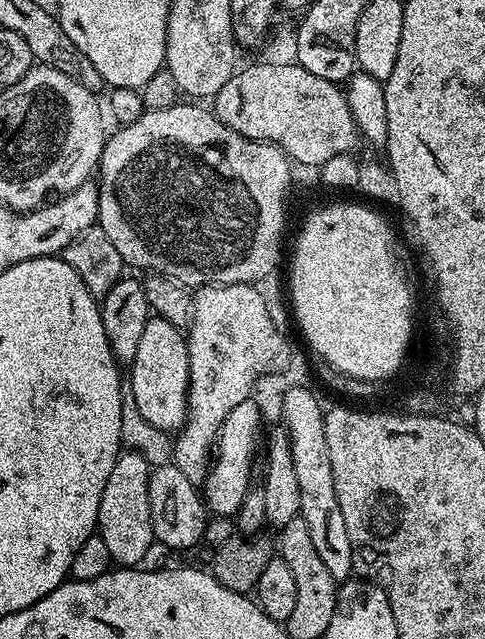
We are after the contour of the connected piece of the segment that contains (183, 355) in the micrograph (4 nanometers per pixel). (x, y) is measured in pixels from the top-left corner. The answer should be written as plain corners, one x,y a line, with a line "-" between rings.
152,315
145,322
137,354
131,359
131,390
129,396
137,404
142,417
152,426
168,434
178,433
187,420
187,391
189,390
189,354
187,337
178,328

